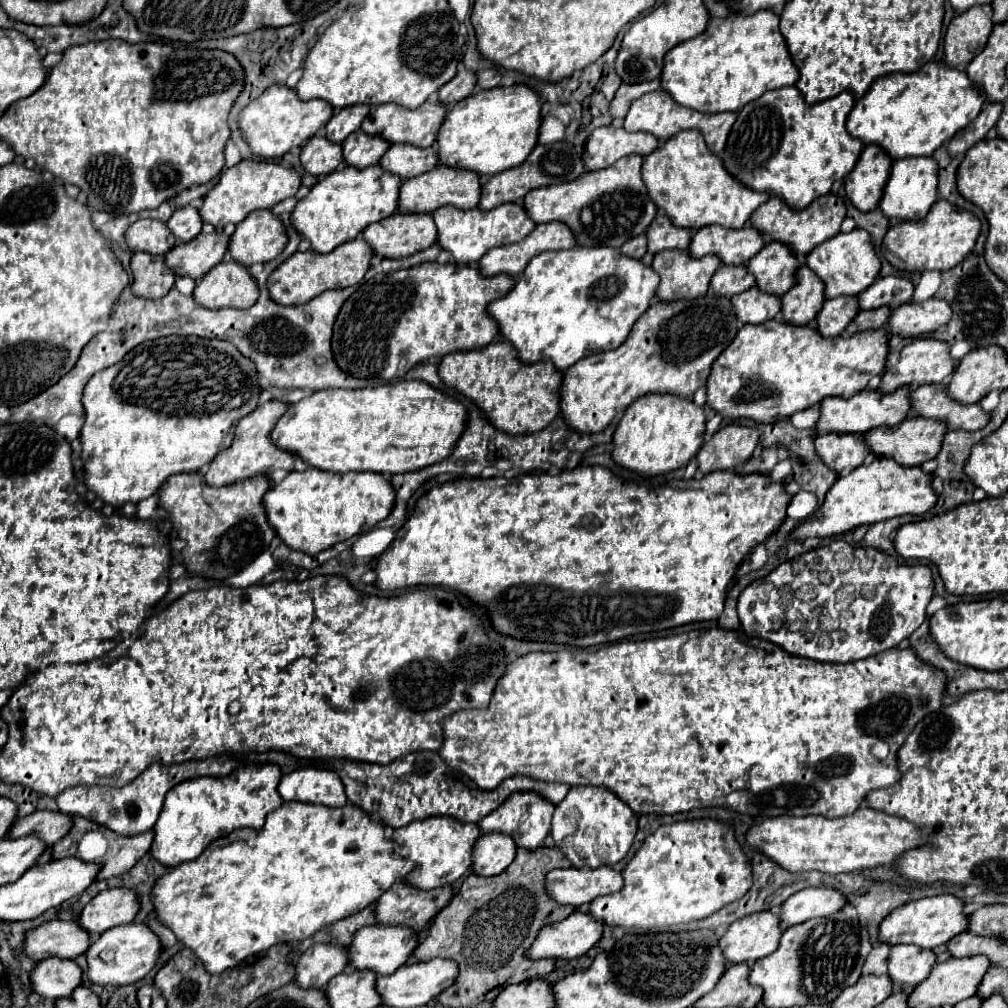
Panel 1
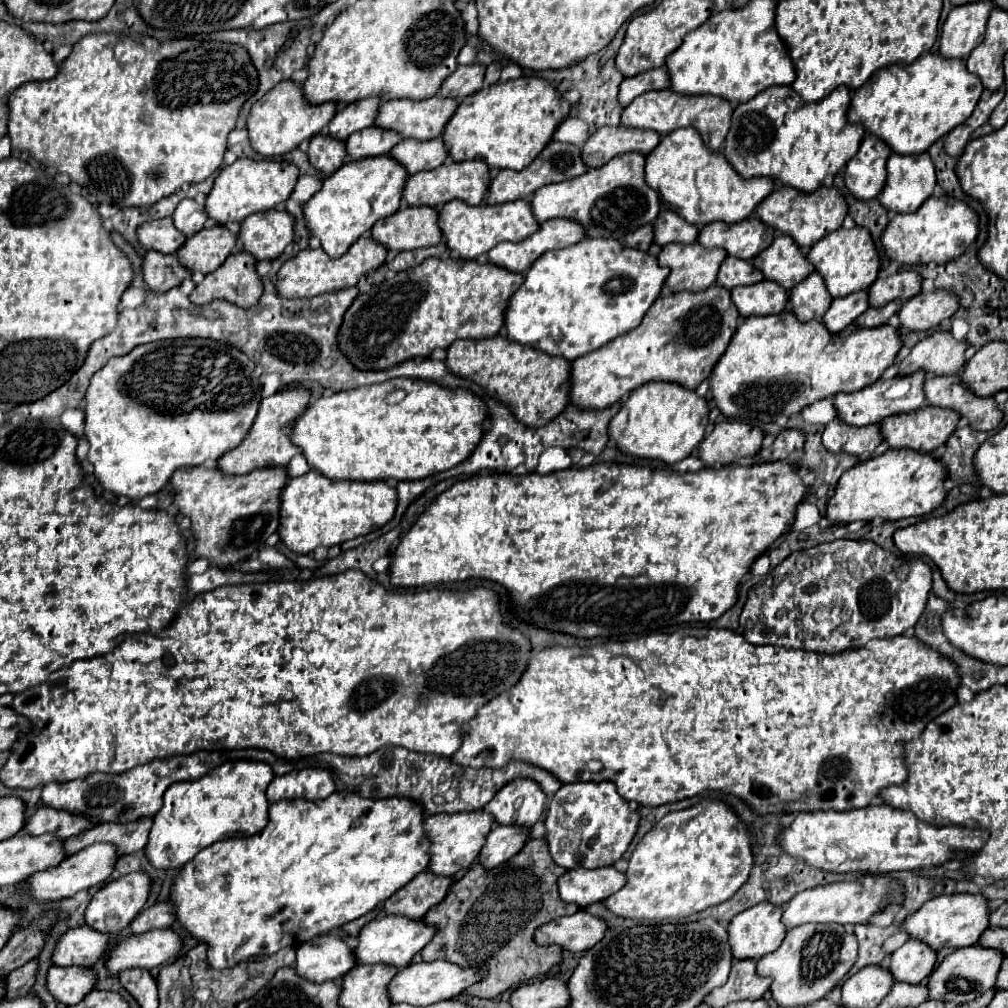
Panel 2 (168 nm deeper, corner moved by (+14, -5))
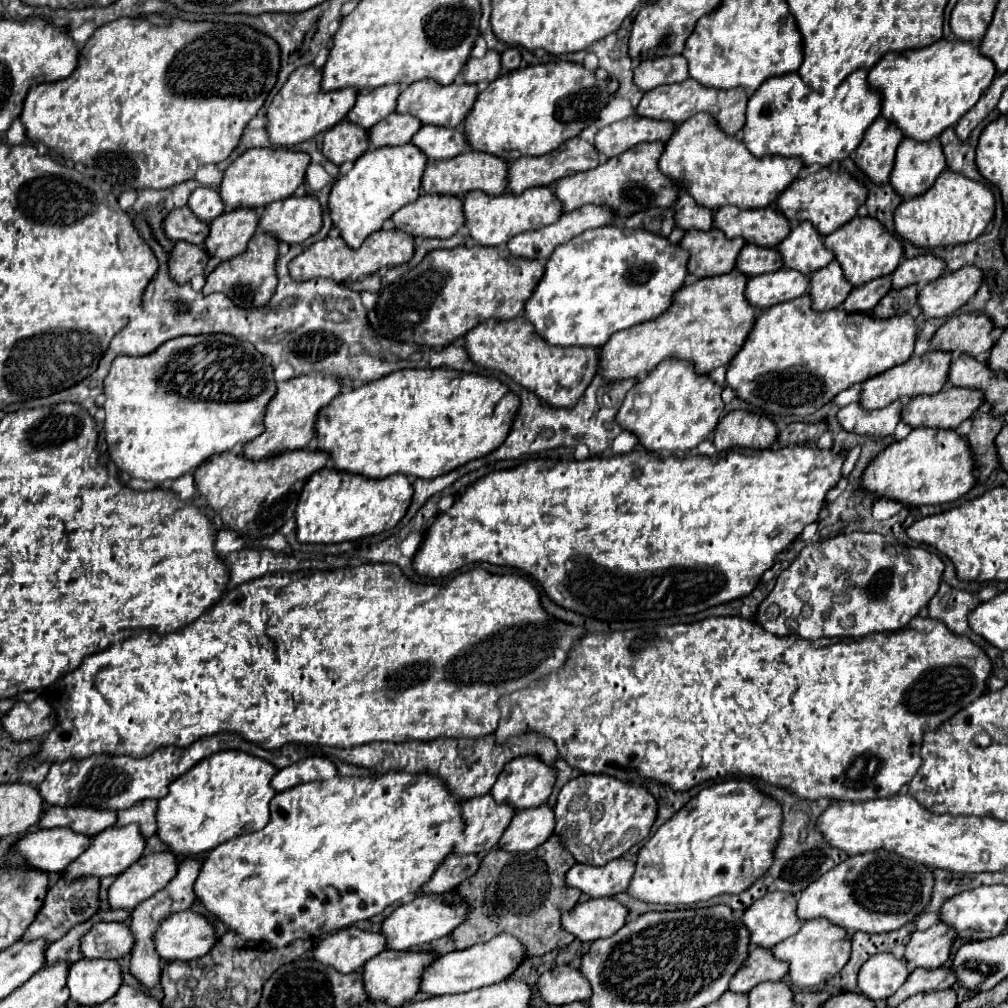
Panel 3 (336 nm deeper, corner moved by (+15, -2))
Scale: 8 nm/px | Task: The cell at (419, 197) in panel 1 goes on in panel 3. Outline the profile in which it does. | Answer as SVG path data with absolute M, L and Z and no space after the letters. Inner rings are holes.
M464 152L456 158L450 160L430 160L424 172L424 180L422 180L422 188L428 194L452 194L458 198L464 198L470 190L482 190L490 196L498 196L504 194L504 184L508 184L508 162L486 154L486 152Z

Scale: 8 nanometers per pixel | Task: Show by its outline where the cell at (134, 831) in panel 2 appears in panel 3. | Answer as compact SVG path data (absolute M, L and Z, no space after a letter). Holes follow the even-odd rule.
M144 800L134 804L132 808L120 810L118 812L118 826L126 826L126 824L140 824L140 832L142 836L150 838L156 834L156 800Z

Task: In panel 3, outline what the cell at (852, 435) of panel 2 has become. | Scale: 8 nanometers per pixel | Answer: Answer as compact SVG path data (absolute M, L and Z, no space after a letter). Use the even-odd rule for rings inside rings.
M902 400L892 402L884 410L866 410L858 402L852 402L838 412L838 422L848 432L868 436L890 436L900 422L900 412Z

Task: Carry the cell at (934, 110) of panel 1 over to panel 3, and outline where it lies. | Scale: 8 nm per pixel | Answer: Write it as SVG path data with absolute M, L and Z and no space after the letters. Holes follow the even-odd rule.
M938 40L928 48L912 52L888 52L876 68L870 70L868 82L882 94L882 116L896 122L904 136L914 140L932 140L946 128L954 126L980 98L994 80L996 66L980 54L976 42Z

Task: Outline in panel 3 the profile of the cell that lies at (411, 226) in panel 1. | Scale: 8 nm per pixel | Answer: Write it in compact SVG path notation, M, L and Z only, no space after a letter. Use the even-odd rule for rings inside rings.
M422 194L416 202L402 206L392 222L412 236L450 238L464 226L462 204L462 198L452 194Z

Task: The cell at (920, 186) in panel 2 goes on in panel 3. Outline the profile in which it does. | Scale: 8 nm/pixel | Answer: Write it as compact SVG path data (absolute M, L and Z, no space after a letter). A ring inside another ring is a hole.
M940 138L928 140L928 144L902 140L896 152L890 184L902 198L920 196L936 182L942 170L946 170L946 158Z

